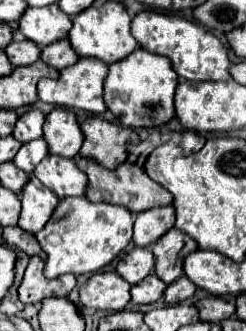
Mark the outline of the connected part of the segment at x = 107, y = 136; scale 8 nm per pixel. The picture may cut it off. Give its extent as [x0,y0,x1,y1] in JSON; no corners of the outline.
[81,117,133,169]

